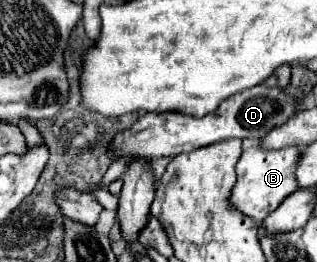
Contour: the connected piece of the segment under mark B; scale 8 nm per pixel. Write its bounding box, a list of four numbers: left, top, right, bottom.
[231,146,301,222]

